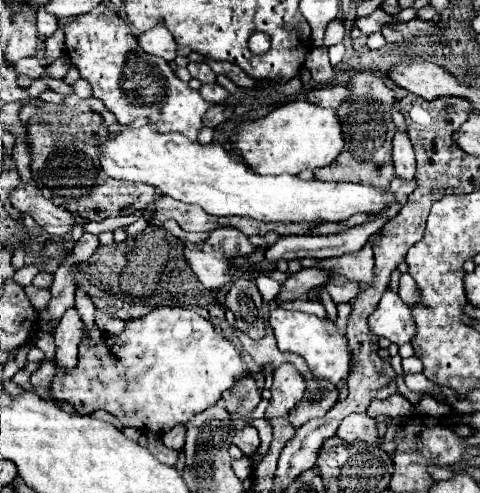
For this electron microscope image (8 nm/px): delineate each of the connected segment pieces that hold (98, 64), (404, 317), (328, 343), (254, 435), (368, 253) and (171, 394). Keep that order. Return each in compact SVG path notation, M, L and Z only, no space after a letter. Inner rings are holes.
M98 4L92 12L80 18L64 18L58 24L66 32L66 54L80 76L90 82L94 96L118 118L120 124L130 124L136 118L148 118L158 126L158 132L180 132L196 140L202 130L202 118L210 108L198 90L182 82L166 60L146 56L138 46L130 24L122 20L110 6Z
M390 290L386 296L382 296L376 312L368 318L368 324L376 336L384 336L396 346L412 342L412 336L416 336L410 308L400 300L398 294L392 294Z
M272 308L268 322L278 340L278 348L282 352L300 354L318 378L324 378L332 384L340 384L344 376L348 376L348 370L350 370L348 342L346 342L346 336L336 328L336 324L324 318L316 318L312 314L290 312L284 308Z
M244 426L242 430L238 430L232 438L232 444L236 444L244 456L252 456L256 454L258 450L258 444L260 444L260 438L258 438L258 432L254 426Z
M374 236L370 238L370 242L362 248L362 250L358 250L358 252L354 252L354 254L344 254L344 256L340 256L340 258L328 258L328 260L318 260L318 266L316 268L324 268L324 270L334 270L334 272L338 272L338 274L344 274L346 278L350 278L350 280L358 280L358 282L370 282L372 280L372 270L374 270L374 258L372 258L372 240L374 240Z
M156 308L156 312L148 312L146 316L140 316L136 320L128 320L126 322L126 328L122 334L118 336L104 336L100 342L94 342L90 336L88 338L82 338L80 342L80 354L78 354L78 366L72 370L72 372L64 372L58 364L56 364L56 376L50 384L50 394L54 400L58 402L68 402L74 406L74 410L78 414L90 414L90 412L96 412L96 410L106 410L110 414L114 414L126 428L136 428L140 432L152 432L152 434L158 434L162 436L164 432L168 432L172 426L176 424L186 424L194 414L206 410L208 406L214 406L222 392L232 388L232 384L240 378L246 376L246 370L244 370L244 364L242 364L242 356L238 354L238 350L224 338L220 338L216 332L214 332L214 326L204 320L202 316L198 316L196 312L192 310L186 310L186 308Z

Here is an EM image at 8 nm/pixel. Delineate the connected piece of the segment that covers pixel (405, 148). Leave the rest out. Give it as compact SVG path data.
M396 132L392 158L394 158L396 176L400 176L402 180L412 180L414 172L416 172L416 160L414 160L414 150L412 150L408 134Z

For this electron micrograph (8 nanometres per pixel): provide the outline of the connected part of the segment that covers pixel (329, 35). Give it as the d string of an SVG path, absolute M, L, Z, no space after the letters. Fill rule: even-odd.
M334 20L330 24L330 32L326 32L326 36L324 36L324 46L340 44L342 38L344 38L344 24L340 20Z

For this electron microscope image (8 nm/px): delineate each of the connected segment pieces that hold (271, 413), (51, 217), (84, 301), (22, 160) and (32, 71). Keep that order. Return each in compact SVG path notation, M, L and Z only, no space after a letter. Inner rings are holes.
M282 364L274 372L274 384L272 384L272 398L270 406L266 408L266 420L286 416L304 396L306 384L298 370L292 364Z
M22 182L12 192L12 204L22 214L30 214L36 220L36 224L50 236L64 238L66 234L72 232L72 226L76 224L76 216L72 212L54 206L48 198L40 194L40 190L34 184Z
M82 288L76 290L76 308L78 308L78 312L80 312L82 320L84 320L84 326L86 326L84 336L88 336L88 326L94 324L94 312L96 312L96 308L94 308L90 296Z
M16 142L14 146L14 162L18 166L18 172L22 176L22 180L32 180L32 172L30 172L30 154L26 152L26 146Z
M36 56L34 58L22 58L14 66L16 74L26 74L30 78L42 78L42 76L46 76L46 68L48 68L46 60L44 58L36 58Z

